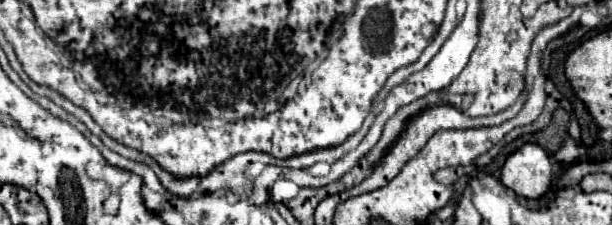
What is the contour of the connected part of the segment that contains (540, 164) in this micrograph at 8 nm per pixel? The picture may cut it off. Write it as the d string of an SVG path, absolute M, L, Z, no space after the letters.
M527 143L507 157L501 183L515 195L539 199L551 185L551 159L539 145Z

